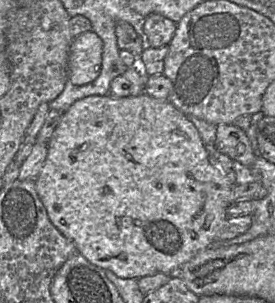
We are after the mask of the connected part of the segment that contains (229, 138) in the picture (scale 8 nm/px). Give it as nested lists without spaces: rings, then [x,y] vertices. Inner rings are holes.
[[[233,124],[216,125],[215,145],[220,152],[246,166],[251,165],[258,156],[246,131]]]

